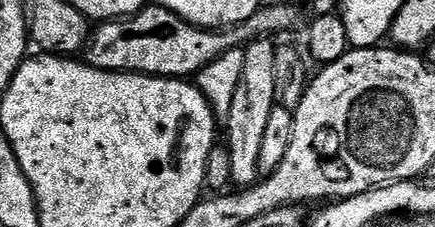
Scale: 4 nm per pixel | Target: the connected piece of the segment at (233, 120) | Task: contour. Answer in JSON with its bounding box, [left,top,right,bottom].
[224,39,276,187]

